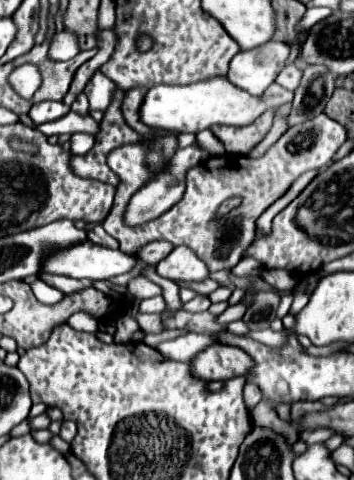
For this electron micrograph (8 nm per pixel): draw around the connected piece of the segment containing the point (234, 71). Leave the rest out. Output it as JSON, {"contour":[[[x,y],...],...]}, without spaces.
{"contour":[[[268,41],[266,45],[240,51],[230,61],[230,71],[226,79],[252,95],[262,95],[286,65],[288,55],[290,47],[278,41]]]}

